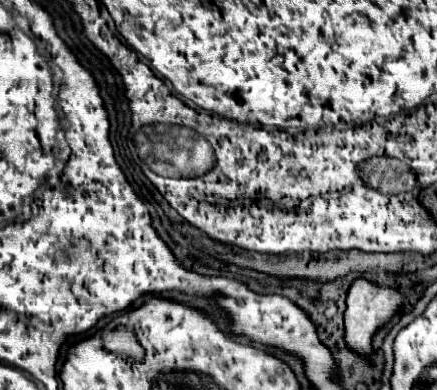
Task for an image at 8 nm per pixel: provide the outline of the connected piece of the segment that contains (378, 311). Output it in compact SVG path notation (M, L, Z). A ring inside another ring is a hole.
M355 280L347 294L347 310L345 310L345 340L349 346L359 354L371 352L371 338L383 326L399 312L403 304L403 294L395 288L379 288L367 280Z

